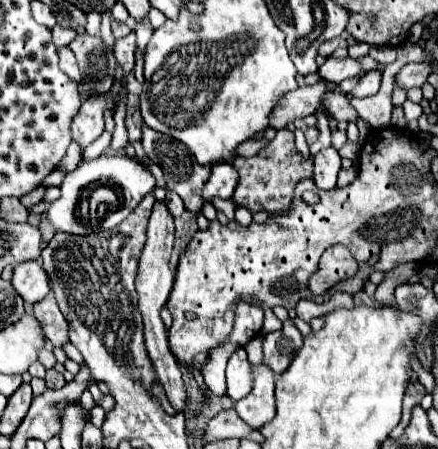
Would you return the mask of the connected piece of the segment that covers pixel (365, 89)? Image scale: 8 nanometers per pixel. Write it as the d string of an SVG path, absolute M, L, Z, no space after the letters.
M367 71L357 87L353 89L353 97L369 97L369 95L375 95L379 91L379 83L381 83L381 71Z

